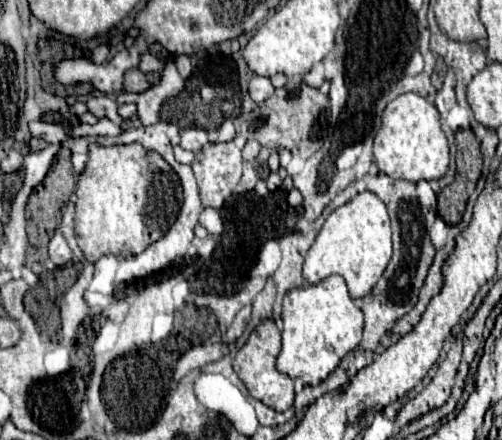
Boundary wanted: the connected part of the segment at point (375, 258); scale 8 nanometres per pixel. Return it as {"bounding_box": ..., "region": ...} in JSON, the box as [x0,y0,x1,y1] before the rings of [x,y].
{"bounding_box":[304,191,392,299],"region":[[[362,191],[346,205],[338,207],[324,221],[318,237],[314,239],[306,259],[304,259],[304,279],[308,283],[318,283],[324,277],[338,273],[346,279],[348,291],[352,299],[364,297],[388,265],[392,257],[392,235],[390,235],[390,219],[384,203],[372,193]]]}

